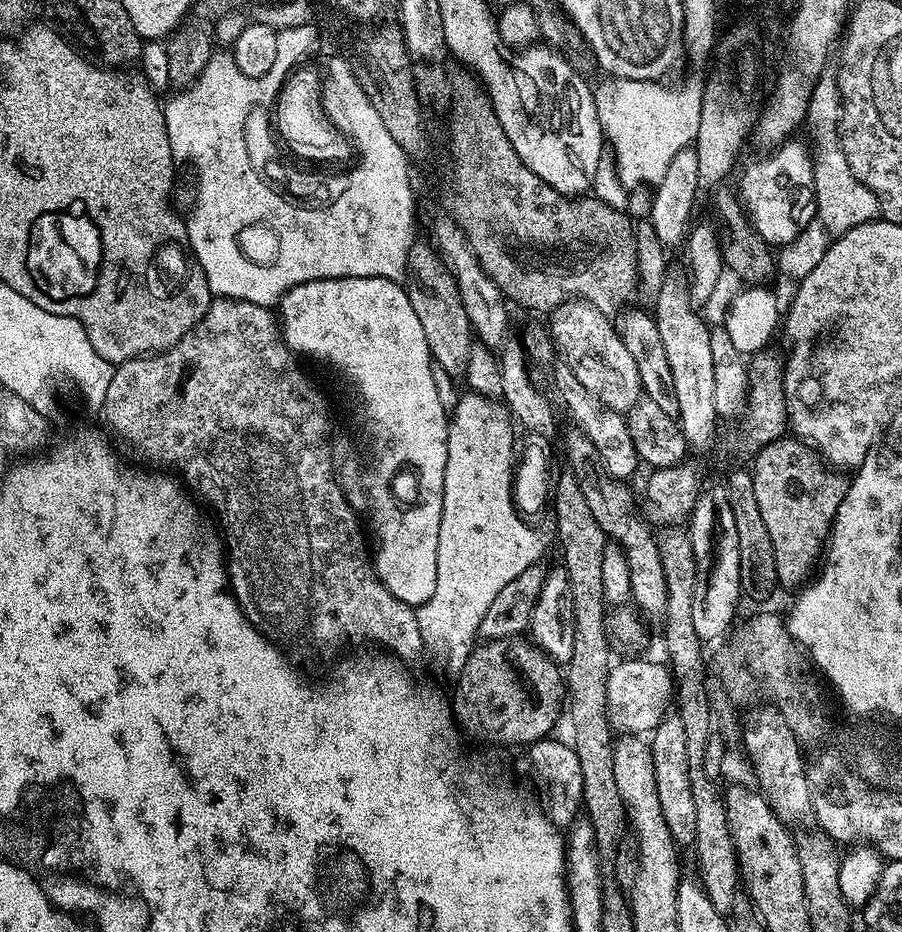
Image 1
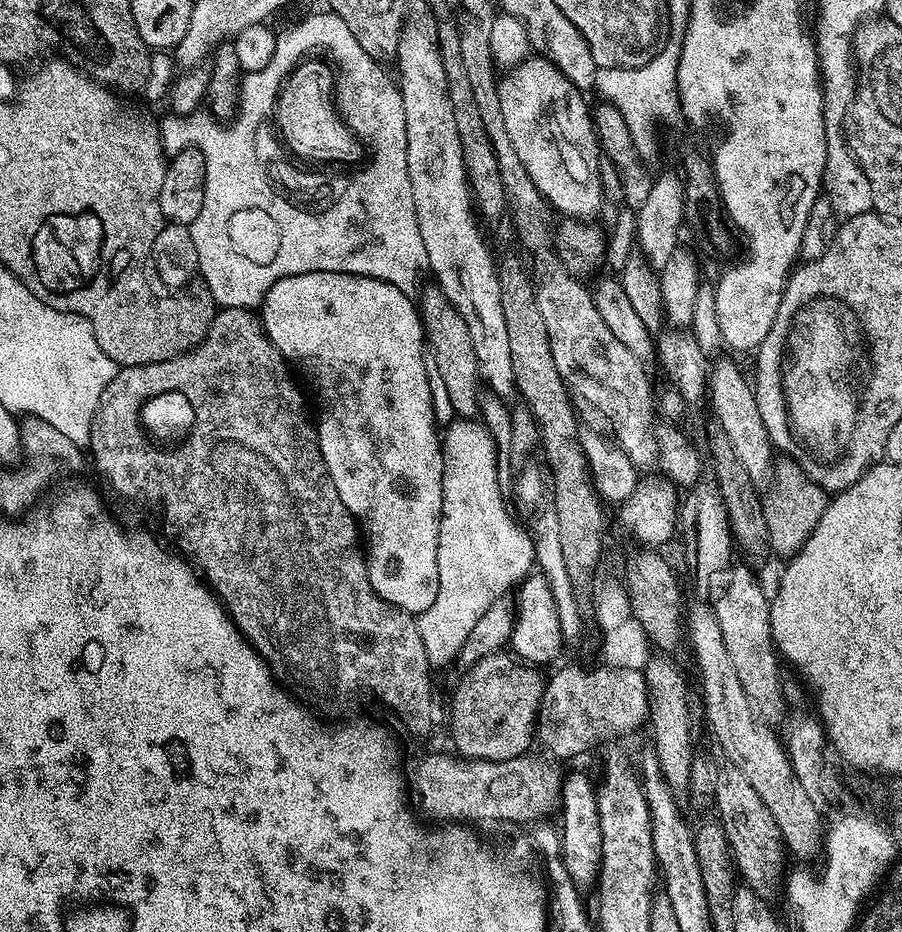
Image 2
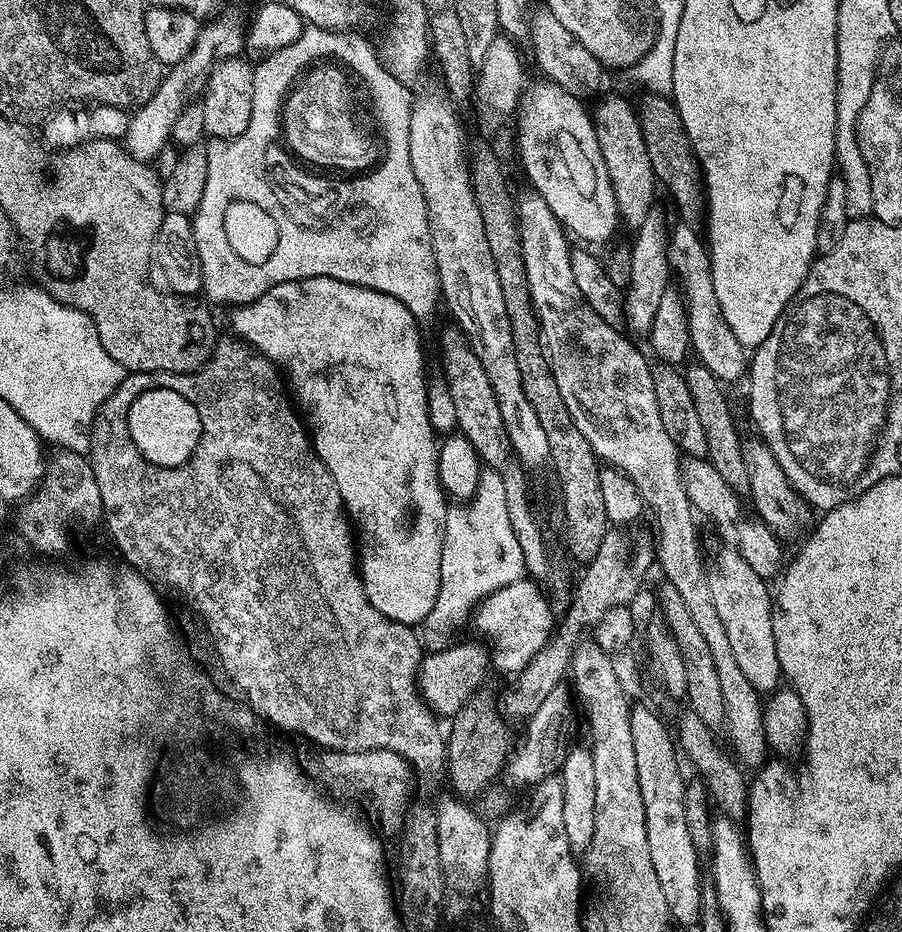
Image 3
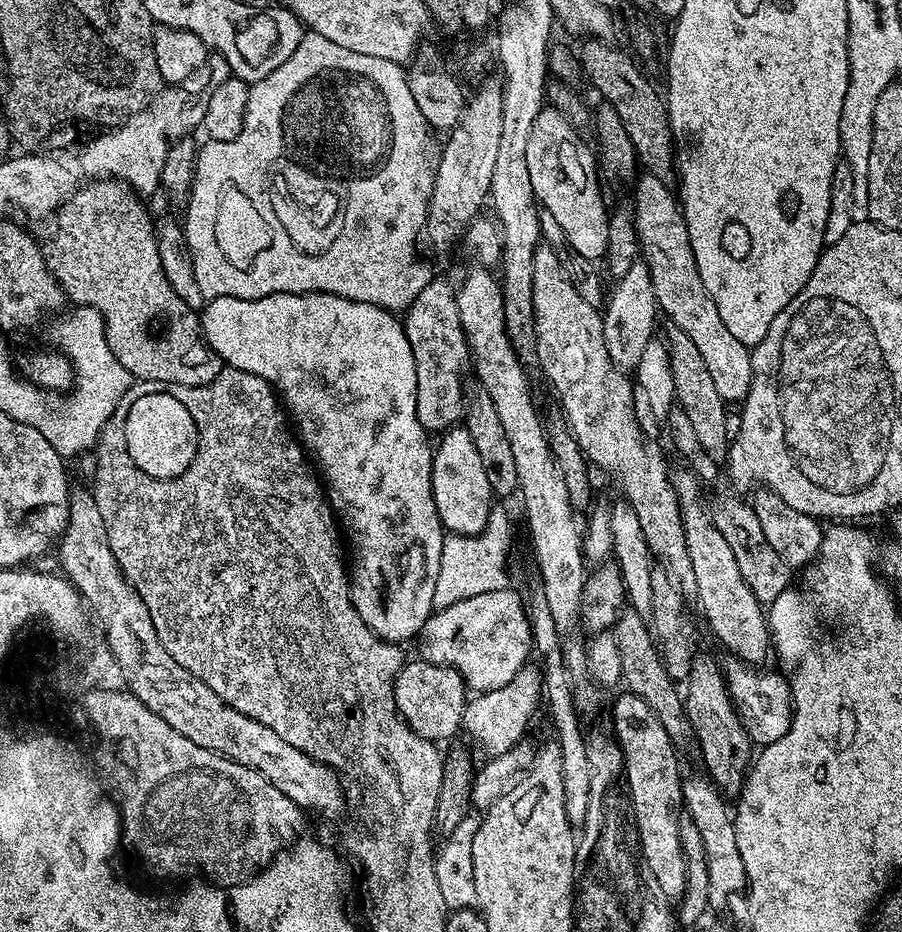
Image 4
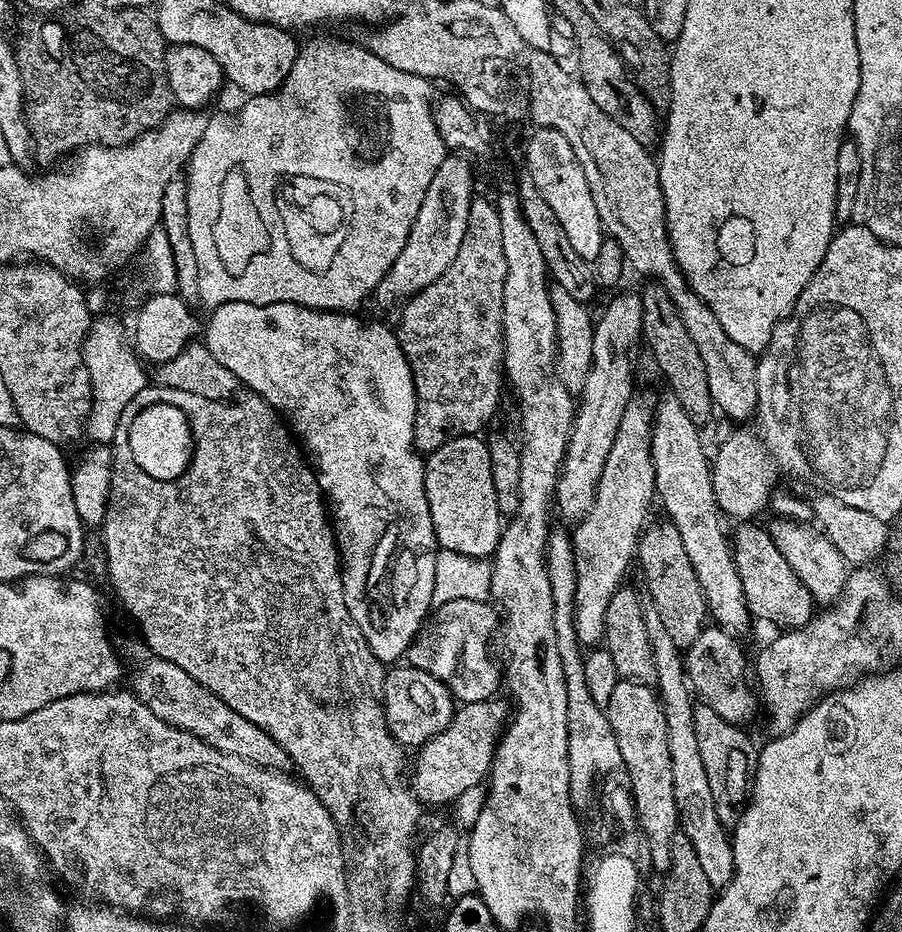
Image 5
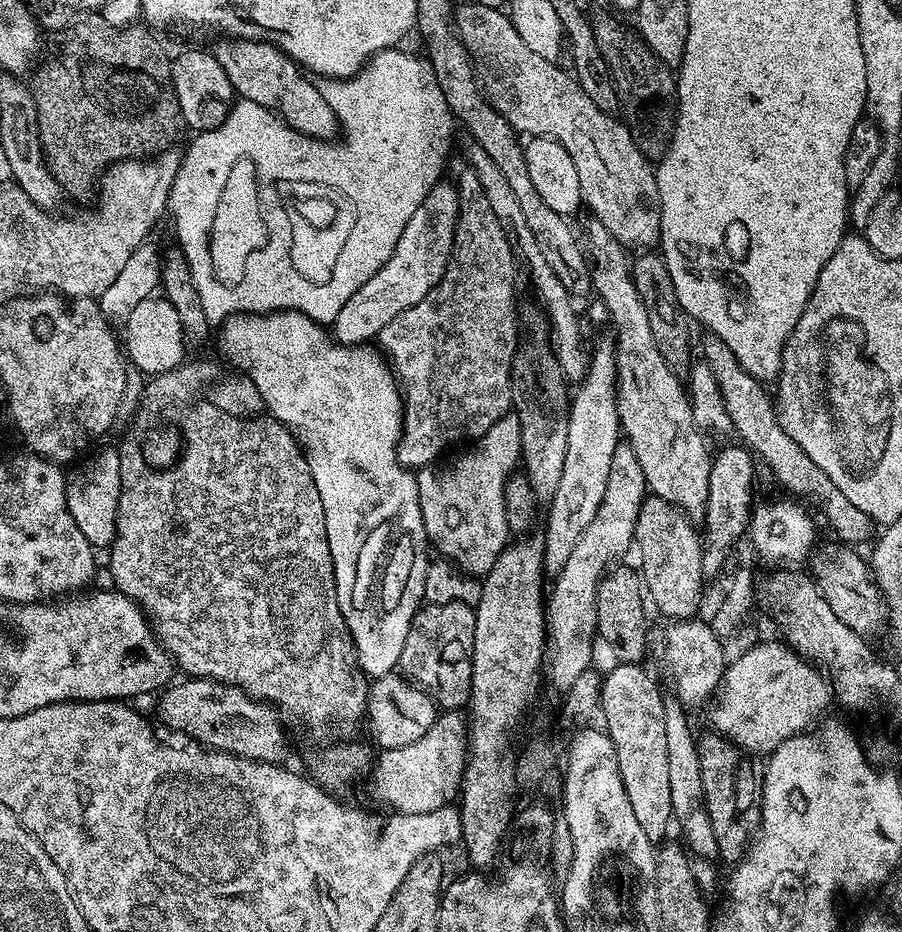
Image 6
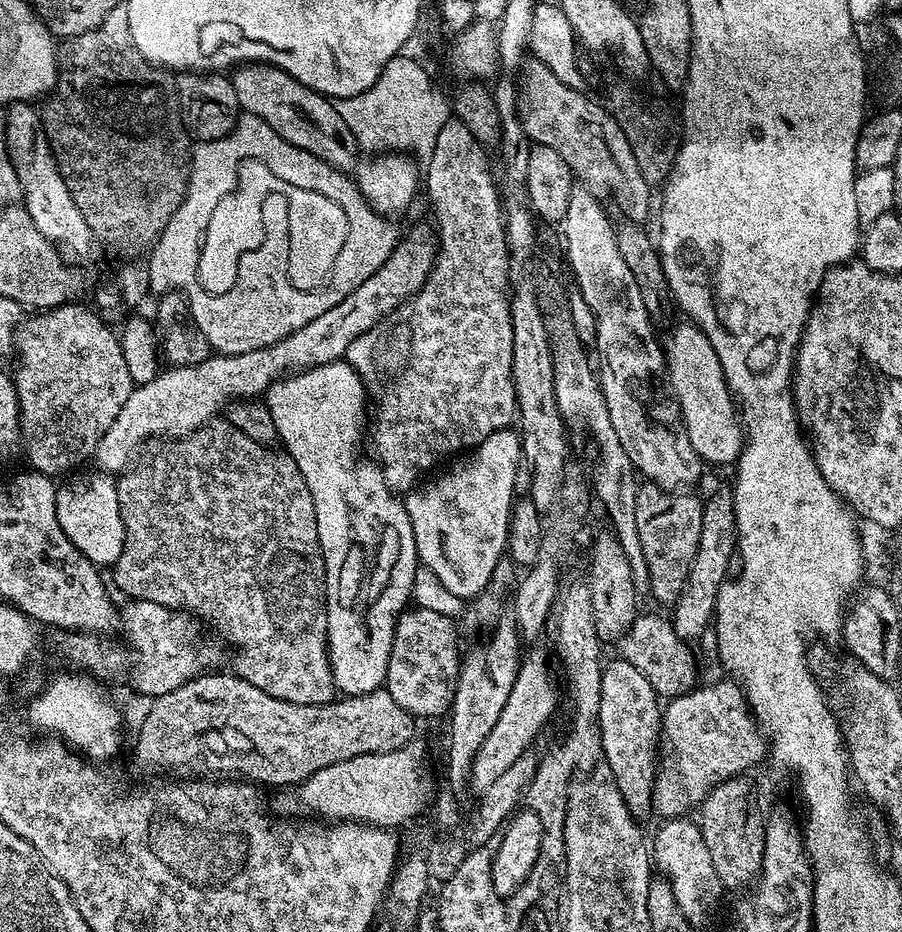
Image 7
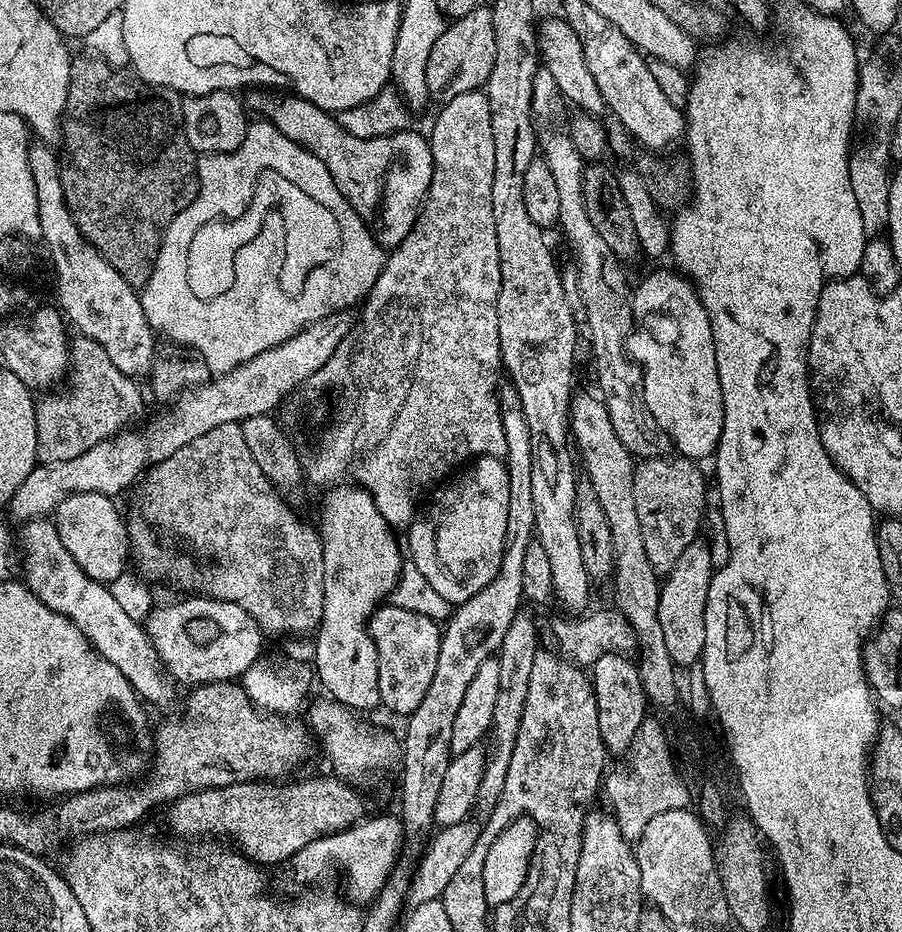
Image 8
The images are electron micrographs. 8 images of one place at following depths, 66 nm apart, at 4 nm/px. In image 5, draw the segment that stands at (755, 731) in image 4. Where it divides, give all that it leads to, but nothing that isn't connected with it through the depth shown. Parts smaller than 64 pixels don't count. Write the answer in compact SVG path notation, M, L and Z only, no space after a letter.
M707 625L691 646L685 649L684 667L691 689L703 703L729 723L744 726L753 718L760 704L755 691L748 688L744 678L746 656L733 636L733 633L720 625Z

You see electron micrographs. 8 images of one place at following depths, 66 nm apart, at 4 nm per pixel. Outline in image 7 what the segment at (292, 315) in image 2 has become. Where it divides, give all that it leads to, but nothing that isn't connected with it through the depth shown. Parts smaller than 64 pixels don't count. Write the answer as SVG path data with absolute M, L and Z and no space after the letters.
M341 358L331 361L329 364L318 365L315 368L308 368L278 379L276 383L271 384L268 388L266 403L270 410L270 418L274 418L279 443L284 443L281 444L283 451L287 452L290 458L294 458L302 478L306 478L306 486L310 486L310 498L314 498L314 514L318 518L318 543L324 559L324 597L326 598L326 614L328 615L328 665L332 668L332 683L339 691L341 688L342 691L340 692L345 697L368 695L371 691L378 691L385 687L384 679L388 673L396 620L401 612L409 607L412 600L412 587L414 586L414 578L418 567L414 530L410 526L408 511L404 509L404 500L393 492L391 486L388 485L384 472L375 459L359 460L356 457L356 447L360 444L360 435L363 432L365 435L366 432L364 411L367 408L369 411L370 408L368 389L364 386L364 379L352 369L347 359Z

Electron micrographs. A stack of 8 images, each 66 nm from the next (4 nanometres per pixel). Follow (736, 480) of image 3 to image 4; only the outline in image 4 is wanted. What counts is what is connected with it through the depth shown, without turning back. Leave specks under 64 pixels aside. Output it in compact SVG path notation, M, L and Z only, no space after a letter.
M682 331L675 333L676 337L669 341L670 364L674 378L675 401L683 408L694 431L701 440L702 449L717 462L727 461L728 445L730 443L730 428L728 432L728 412L726 401L714 386L714 374L710 374L710 366L706 366L698 346Z

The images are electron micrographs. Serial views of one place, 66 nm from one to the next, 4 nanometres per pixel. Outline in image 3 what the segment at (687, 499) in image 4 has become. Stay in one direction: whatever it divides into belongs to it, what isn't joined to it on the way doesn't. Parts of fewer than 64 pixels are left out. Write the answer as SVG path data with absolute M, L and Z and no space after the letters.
M724 546L716 556L716 569L711 569L710 579L715 609L726 630L727 639L734 653L735 661L749 684L760 694L771 694L782 680L778 650L774 642L772 610L774 596L766 585L765 577L754 574L746 558L734 549Z

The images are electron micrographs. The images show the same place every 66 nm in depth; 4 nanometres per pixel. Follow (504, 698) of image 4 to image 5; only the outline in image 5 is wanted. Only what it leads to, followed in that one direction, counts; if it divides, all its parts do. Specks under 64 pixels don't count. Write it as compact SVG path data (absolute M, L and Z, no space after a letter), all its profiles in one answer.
M500 698L460 704L449 725L441 733L421 744L416 756L416 769L410 772L410 787L421 805L454 802L464 791L480 784L489 775L495 758L496 744L505 729L510 708Z

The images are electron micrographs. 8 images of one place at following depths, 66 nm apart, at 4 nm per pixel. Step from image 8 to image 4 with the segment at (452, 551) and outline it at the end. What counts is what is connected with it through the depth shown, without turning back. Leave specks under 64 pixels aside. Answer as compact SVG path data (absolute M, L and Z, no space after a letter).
M467 427L447 429L439 440L440 445L437 443L432 453L432 489L440 521L449 533L476 536L488 525L488 515L494 507L494 493L486 480L486 466L482 466L478 446L474 446L474 438L470 438Z

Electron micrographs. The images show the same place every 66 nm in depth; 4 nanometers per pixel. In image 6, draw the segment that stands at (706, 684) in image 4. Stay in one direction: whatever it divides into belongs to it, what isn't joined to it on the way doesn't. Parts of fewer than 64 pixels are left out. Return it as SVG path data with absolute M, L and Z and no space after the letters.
M710 732L703 737L700 736L697 748L707 812L716 837L717 857L730 862L729 864L739 863L759 829L761 808L759 783L757 781L755 783L747 768L742 766L739 749L725 740L720 733Z

